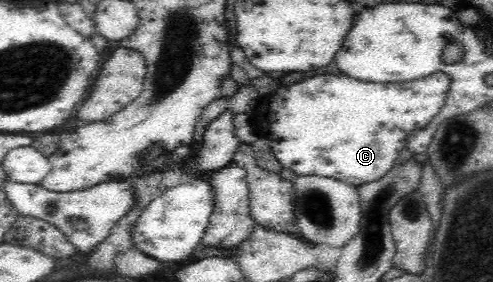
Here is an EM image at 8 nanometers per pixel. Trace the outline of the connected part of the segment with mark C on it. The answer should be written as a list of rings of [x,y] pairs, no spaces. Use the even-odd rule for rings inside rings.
[[[445,73],[433,74],[419,80],[411,82],[391,82],[391,84],[371,84],[371,82],[359,82],[353,78],[347,78],[343,74],[321,74],[321,76],[313,76],[307,78],[303,82],[297,84],[289,84],[283,86],[271,94],[265,94],[260,98],[259,104],[251,112],[251,118],[255,126],[259,129],[261,137],[267,138],[271,145],[273,156],[283,165],[283,168],[290,168],[298,176],[319,176],[325,178],[334,178],[335,180],[346,182],[347,184],[359,185],[379,180],[381,176],[389,172],[395,162],[399,152],[406,148],[406,135],[411,134],[414,130],[422,129],[427,126],[434,116],[441,110],[445,104],[450,88],[449,77]]]

